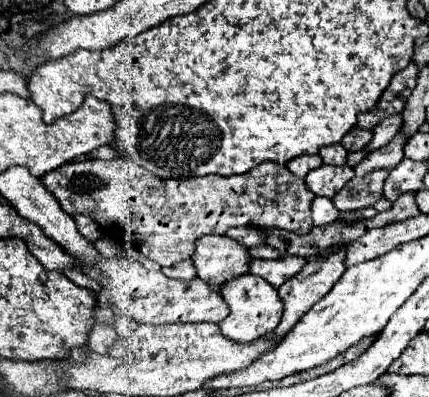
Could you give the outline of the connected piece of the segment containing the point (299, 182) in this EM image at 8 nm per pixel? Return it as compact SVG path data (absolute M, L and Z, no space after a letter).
M122 157L112 161L86 159L80 163L62 165L60 169L46 173L42 177L42 185L58 199L60 207L68 215L82 213L96 219L102 227L122 227L124 233L134 239L138 251L162 267L170 267L188 259L192 255L196 237L208 233L224 235L230 227L278 227L294 233L308 233L314 227L310 217L310 203L314 193L304 185L304 179L296 177L286 165L272 161L260 163L256 169L232 177L204 175L192 179L156 179L146 169L140 169L140 165Z

